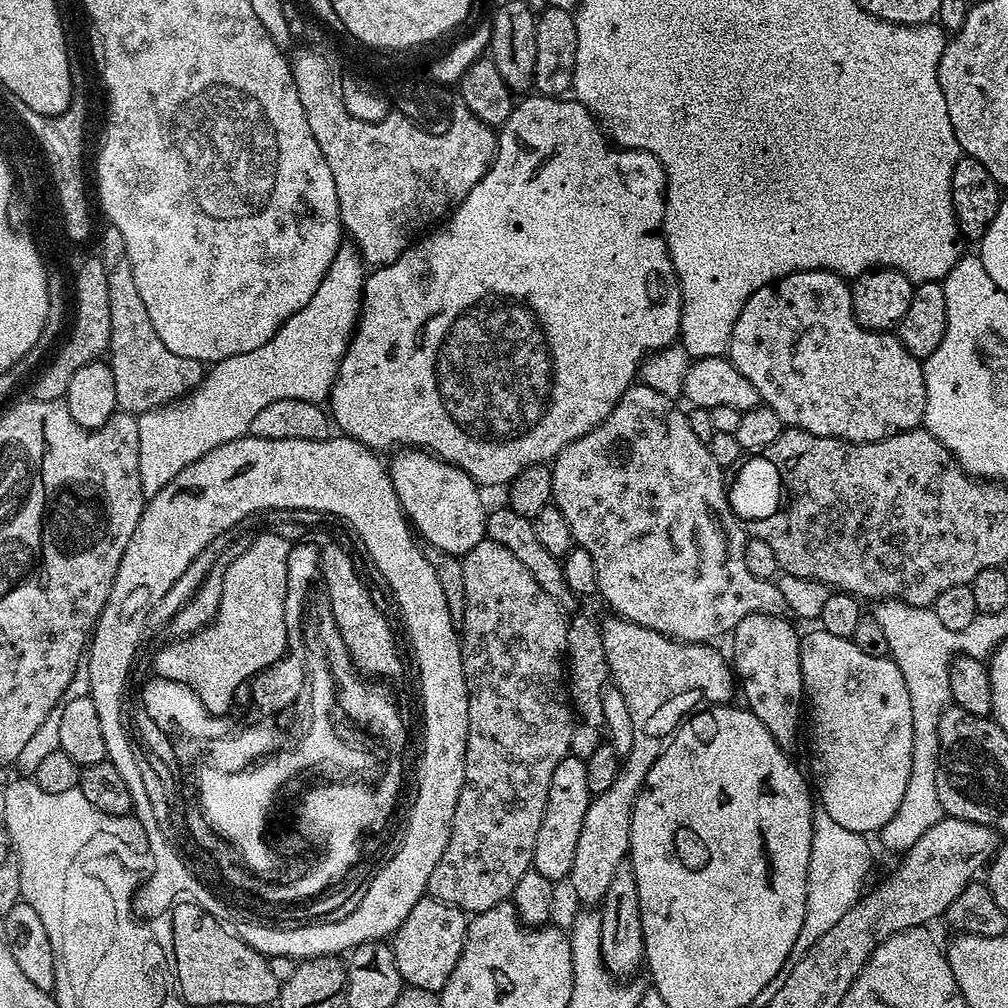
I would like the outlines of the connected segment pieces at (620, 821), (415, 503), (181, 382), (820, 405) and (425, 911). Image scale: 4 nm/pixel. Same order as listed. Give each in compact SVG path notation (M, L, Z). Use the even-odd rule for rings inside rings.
M612 614L609 617L609 620L599 621L602 646L606 649L606 662L611 683L622 692L626 707L630 712L633 745L630 747L630 752L622 758L620 769L610 790L595 793L588 801L586 818L582 818L582 834L578 834L578 847L574 850L574 866L570 866L566 880L567 883L572 883L573 894L584 903L584 906L592 906L588 904L596 906L603 901L606 890L610 886L610 878L614 878L614 870L618 870L618 866L625 863L628 856L632 811L640 788L646 782L646 774L650 774L650 766L654 766L657 757L657 753L652 752L652 740L663 741L671 737L685 717L703 704L727 705L731 701L728 699L732 696L732 688L734 692L734 669L726 659L725 653L723 656L716 646L711 643L687 644L684 640L675 640L673 636L667 636L658 630L638 626L622 616Z
M419 448L397 451L387 465L392 479L392 495L404 507L408 523L427 543L446 550L446 554L463 558L478 542L486 539L489 509L480 497L481 485L458 466L447 464L439 456Z
M105 227L100 240L98 259L106 266L106 287L110 289L110 342L106 353L106 363L112 367L116 407L122 412L139 414L155 408L165 408L184 399L204 380L206 368L199 360L187 360L174 350L169 350L166 342L158 338L146 305L138 295L138 285L134 283L134 270L130 266L130 254L126 254L126 242L118 229Z
M802 270L789 276L783 276L775 284L767 284L754 294L742 306L742 314L738 314L738 322L734 322L732 339L728 341L726 356L733 366L758 390L761 401L767 404L778 418L782 418L784 425L790 428L801 428L815 436L829 436L835 440L849 440L855 444L872 444L875 440L889 440L899 432L909 432L912 428L921 427L926 406L926 382L924 381L924 365L917 360L906 346L902 346L899 336L891 331L875 332L864 328L856 320L852 309L852 290L845 277L827 272L826 270Z
M426 894L421 900L414 902L414 910L406 914L406 922L398 926L395 936L390 940L394 962L398 962L398 974L404 979L405 985L439 994L446 986L446 978L454 974L454 966L458 966L468 922L469 917L461 908L436 900L433 896Z

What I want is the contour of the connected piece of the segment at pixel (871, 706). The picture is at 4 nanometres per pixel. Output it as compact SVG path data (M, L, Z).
M823 630L816 632L804 632L800 637L800 661L802 662L802 682L804 683L804 695L806 697L806 708L812 711L812 748L817 756L812 760L812 768L816 771L816 784L820 787L818 792L818 804L821 809L844 826L847 830L863 834L879 833L890 818L898 810L902 802L902 794L906 794L906 782L910 782L910 758L914 758L914 714L910 710L910 694L906 690L906 678L902 678L902 670L888 656L874 658L871 654L862 654L858 646L854 646L852 640L838 638L838 634L826 634Z

